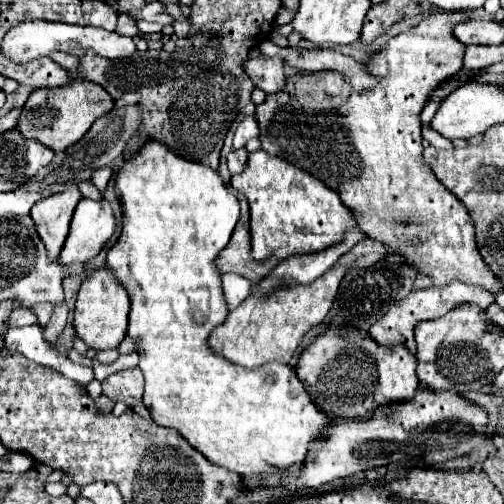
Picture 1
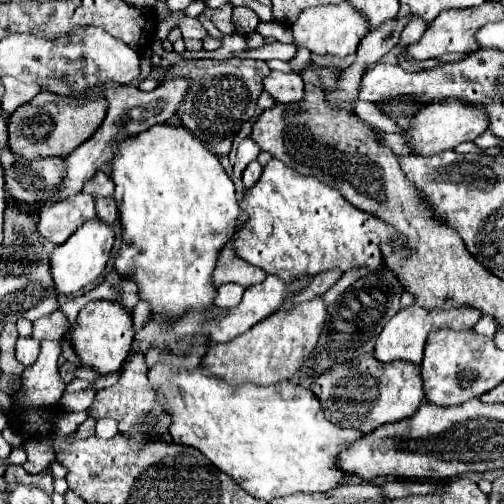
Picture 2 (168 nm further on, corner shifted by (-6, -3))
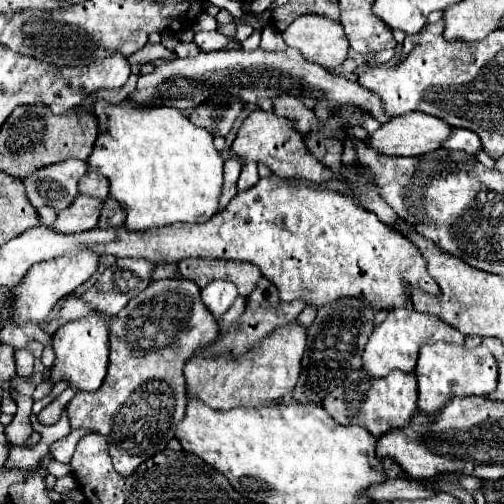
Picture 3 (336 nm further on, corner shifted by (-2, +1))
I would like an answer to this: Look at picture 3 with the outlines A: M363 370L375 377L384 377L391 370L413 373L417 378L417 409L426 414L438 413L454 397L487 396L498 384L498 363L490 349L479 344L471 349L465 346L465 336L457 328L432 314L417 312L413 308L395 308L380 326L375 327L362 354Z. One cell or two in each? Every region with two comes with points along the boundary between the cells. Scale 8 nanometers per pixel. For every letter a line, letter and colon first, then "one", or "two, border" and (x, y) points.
A: two, border (464, 345), (446, 340), (423, 344), (418, 349), (413, 372)

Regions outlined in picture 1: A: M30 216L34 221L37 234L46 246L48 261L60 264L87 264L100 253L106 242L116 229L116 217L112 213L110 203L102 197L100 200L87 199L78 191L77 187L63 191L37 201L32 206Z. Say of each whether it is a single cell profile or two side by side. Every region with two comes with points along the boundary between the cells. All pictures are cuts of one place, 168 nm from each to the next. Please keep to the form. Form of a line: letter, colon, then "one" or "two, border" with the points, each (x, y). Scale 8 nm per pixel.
A: two, border (83, 197), (73, 210), (69, 230), (63, 242), (63, 247), (59, 252), (59, 259)

